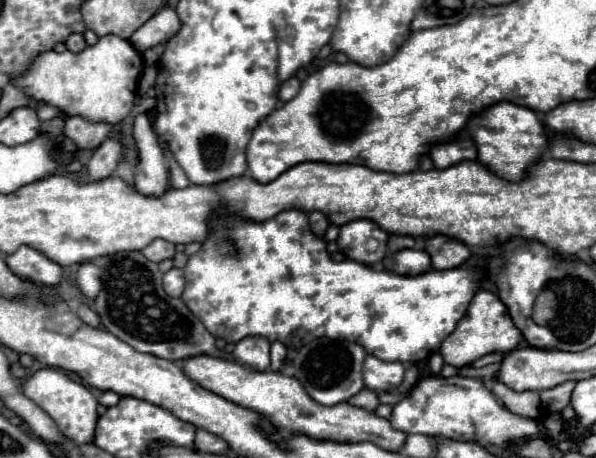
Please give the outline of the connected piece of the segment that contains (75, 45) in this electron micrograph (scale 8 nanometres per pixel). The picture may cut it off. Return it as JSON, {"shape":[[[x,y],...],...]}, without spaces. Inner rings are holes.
{"shape":[[[72,34],[68,40],[66,40],[66,48],[70,50],[70,52],[82,52],[84,48],[86,48],[88,44],[84,42],[84,36],[82,34]]]}

